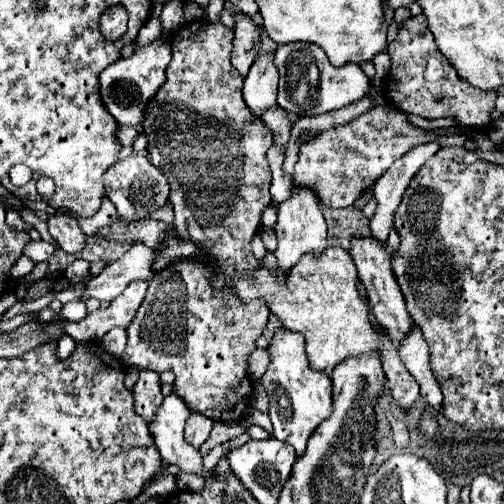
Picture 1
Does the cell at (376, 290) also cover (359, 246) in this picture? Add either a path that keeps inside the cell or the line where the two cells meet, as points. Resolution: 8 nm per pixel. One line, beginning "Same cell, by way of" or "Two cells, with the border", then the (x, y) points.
Same cell, by way of (372, 289), (363, 268)

